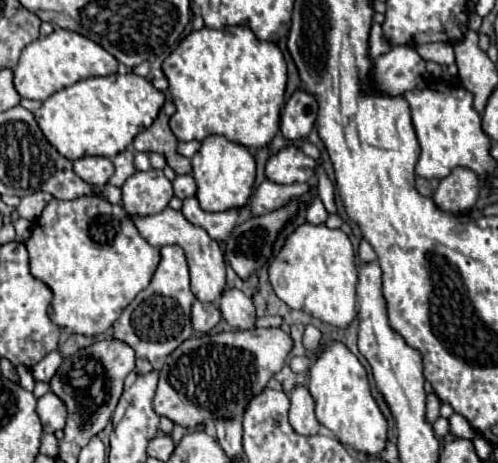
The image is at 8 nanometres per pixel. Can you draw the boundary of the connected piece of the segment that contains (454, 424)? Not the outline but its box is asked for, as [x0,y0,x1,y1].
[449,414,475,440]

